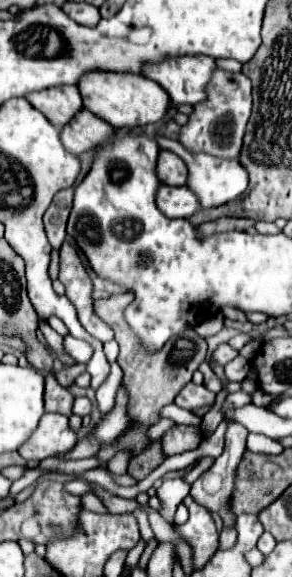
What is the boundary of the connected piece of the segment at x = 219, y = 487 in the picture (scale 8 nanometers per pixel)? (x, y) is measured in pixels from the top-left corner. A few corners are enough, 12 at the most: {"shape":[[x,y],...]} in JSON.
{"shape":[[229,421],[223,453],[191,485],[199,505],[235,525],[229,511],[243,425]]}

